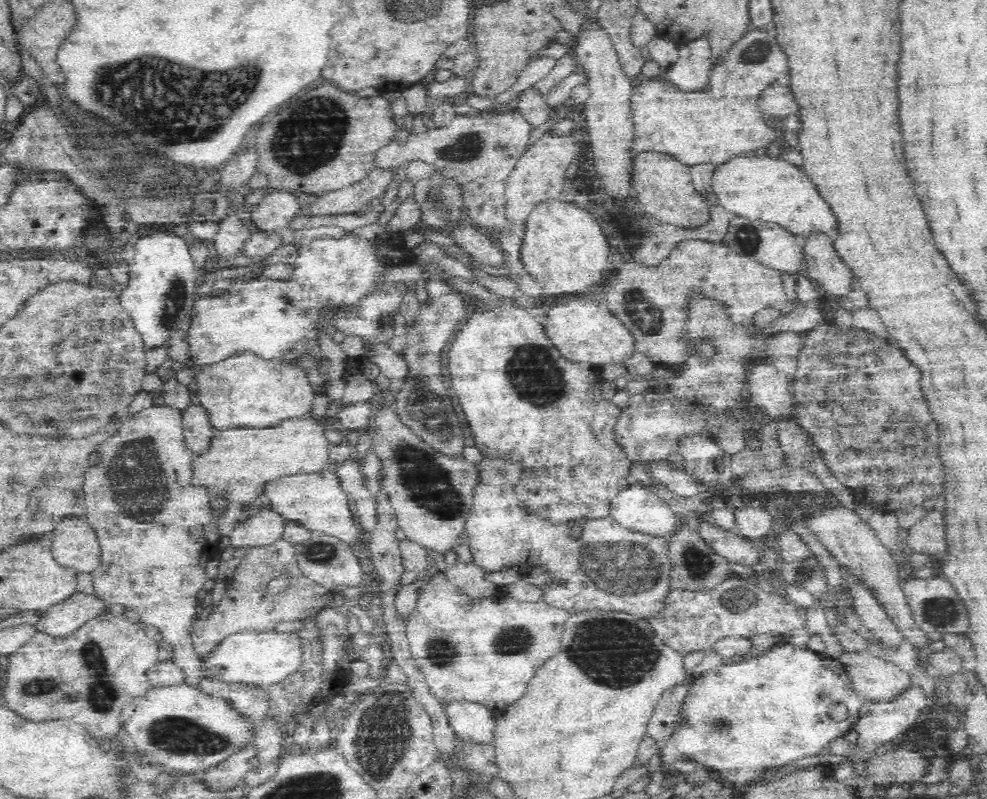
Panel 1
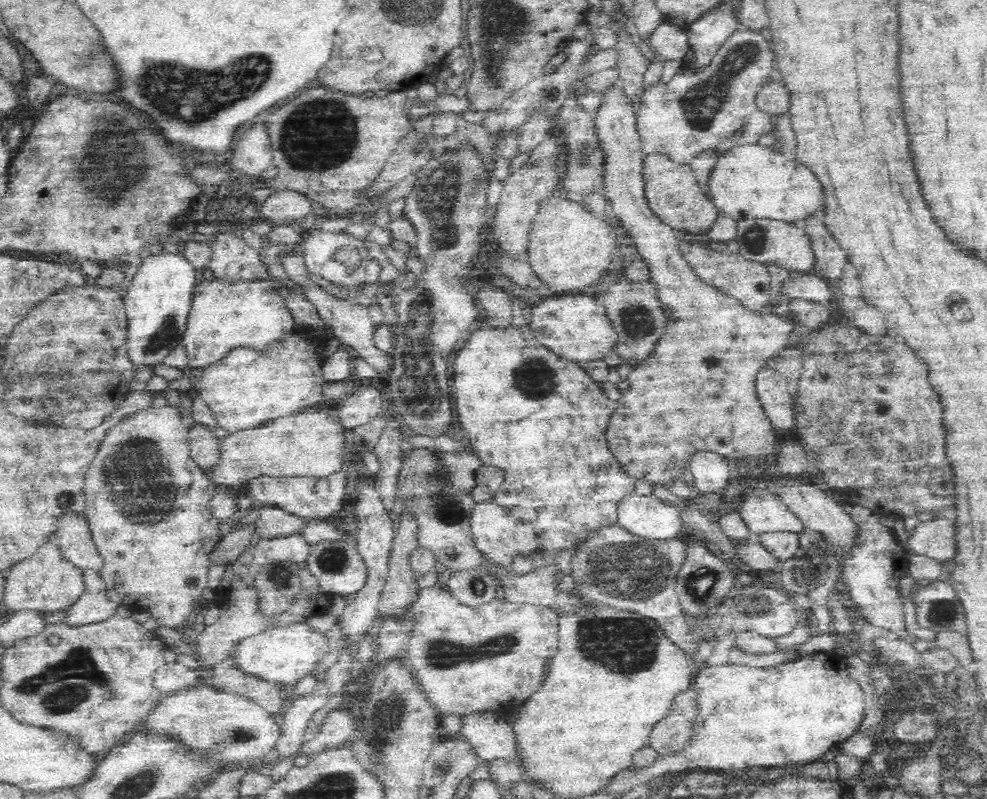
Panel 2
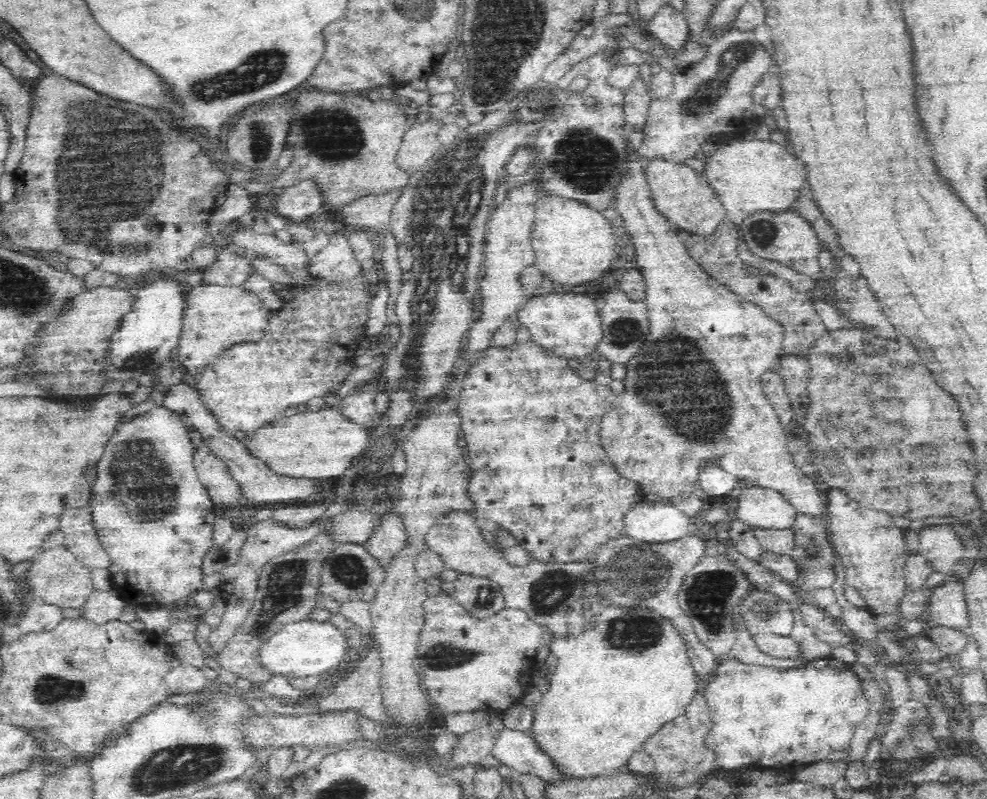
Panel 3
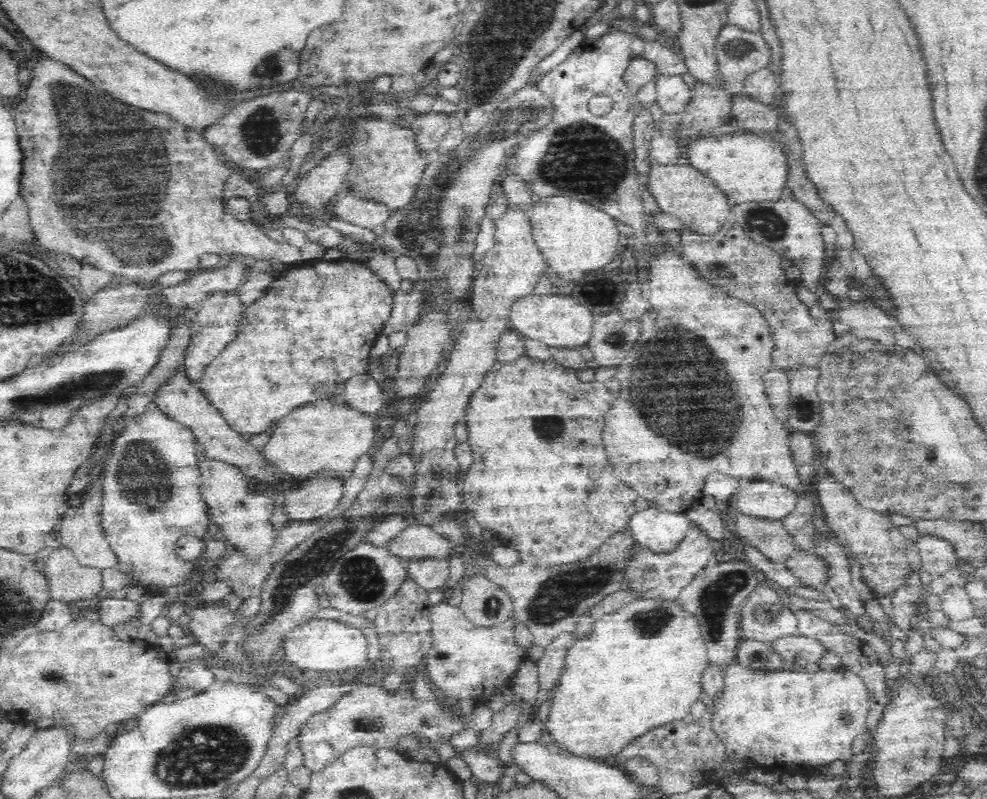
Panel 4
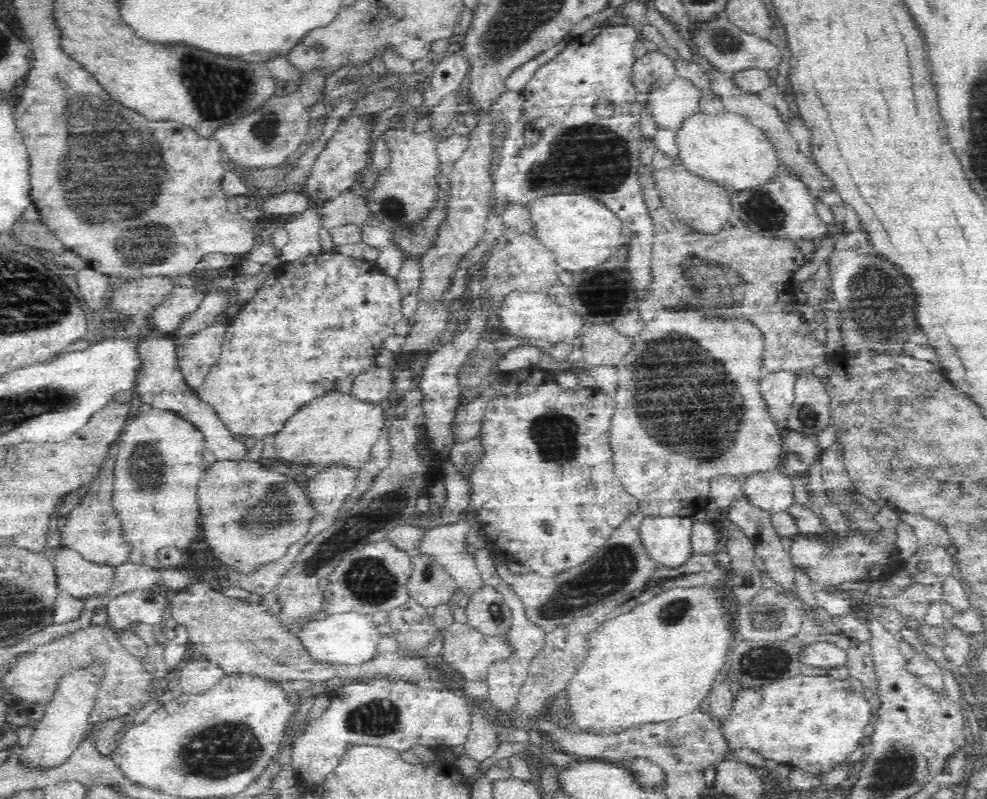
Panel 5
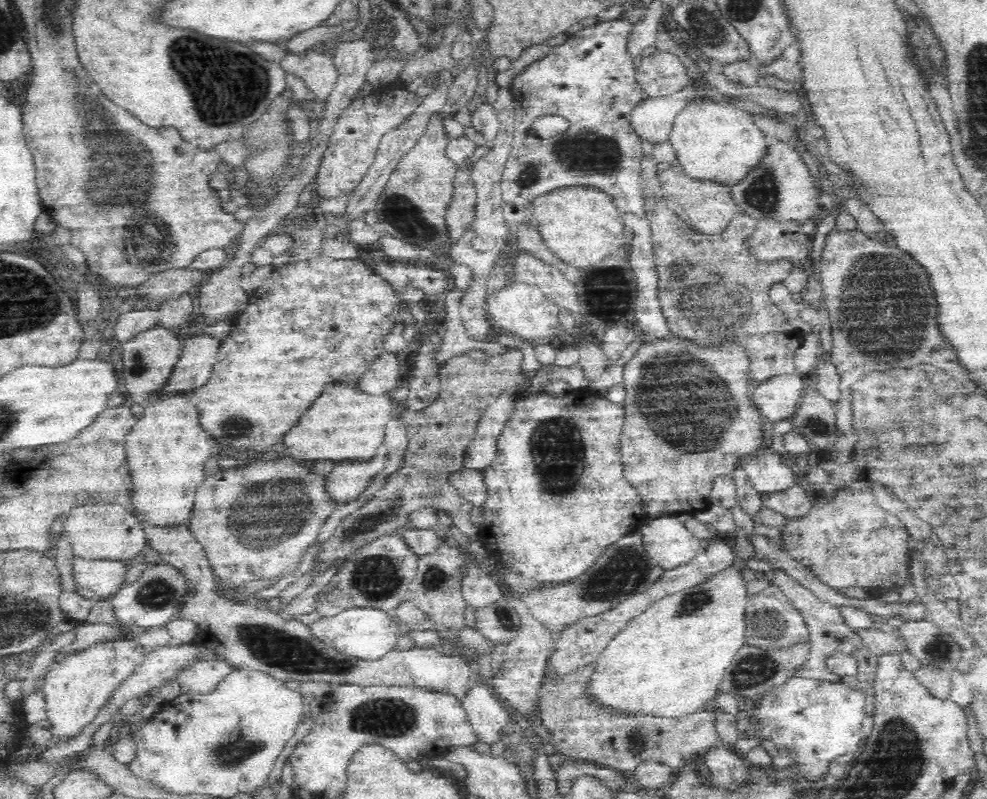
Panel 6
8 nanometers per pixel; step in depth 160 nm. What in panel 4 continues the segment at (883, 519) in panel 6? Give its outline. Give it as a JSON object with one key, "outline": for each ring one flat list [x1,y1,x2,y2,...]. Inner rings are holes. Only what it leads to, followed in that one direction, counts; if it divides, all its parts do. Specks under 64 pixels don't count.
{"outline":[[795,549,783,563,800,584,812,588,820,588,824,585,827,566,815,553]]}

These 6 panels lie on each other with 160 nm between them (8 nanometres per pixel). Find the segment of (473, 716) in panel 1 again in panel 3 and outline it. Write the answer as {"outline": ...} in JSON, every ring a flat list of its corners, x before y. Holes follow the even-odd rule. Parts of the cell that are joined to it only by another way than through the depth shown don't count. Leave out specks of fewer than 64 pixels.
{"outline":[[502,727,497,733,491,755,514,773,539,776,548,782,564,778,548,756,542,755,529,732]]}

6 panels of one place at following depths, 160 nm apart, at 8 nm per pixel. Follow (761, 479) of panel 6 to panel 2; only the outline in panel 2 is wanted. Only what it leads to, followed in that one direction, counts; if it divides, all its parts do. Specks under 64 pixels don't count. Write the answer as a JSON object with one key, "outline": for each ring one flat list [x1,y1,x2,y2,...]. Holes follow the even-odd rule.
{"outline":[[768,486,744,492,739,513,749,532,804,532,801,520,788,510,786,503]]}

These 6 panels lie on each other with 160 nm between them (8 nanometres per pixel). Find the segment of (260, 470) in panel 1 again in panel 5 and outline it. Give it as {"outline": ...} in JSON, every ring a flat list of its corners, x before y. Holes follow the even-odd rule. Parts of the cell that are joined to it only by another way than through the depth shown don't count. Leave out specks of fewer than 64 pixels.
{"outline":[[338,392,320,396,290,416,286,426,276,434,275,465,290,472,295,470,294,466,303,467,302,464,314,464,319,469,332,464,358,468,367,461,372,447,383,433,384,411,380,405,360,402]]}

